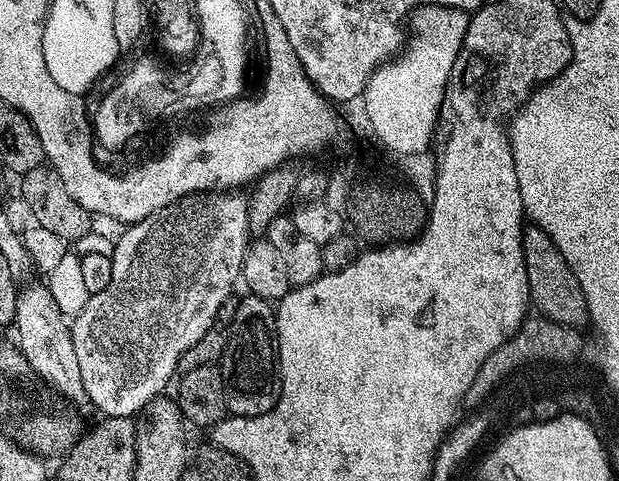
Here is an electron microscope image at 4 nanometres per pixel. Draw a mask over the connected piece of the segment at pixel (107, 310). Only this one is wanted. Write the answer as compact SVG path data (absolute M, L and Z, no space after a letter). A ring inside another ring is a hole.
M203 192L201 194L190 194L186 198L179 198L177 202L169 202L164 208L160 208L156 212L149 214L144 220L139 222L131 222L125 227L126 230L118 238L118 243L115 244L114 250L110 254L110 263L112 264L112 278L108 280L108 286L104 288L102 292L96 292L90 296L88 304L84 304L84 308L79 314L73 315L72 321L69 323L70 335L72 336L72 348L76 348L76 360L80 363L80 380L84 380L84 392L86 393L85 401L91 402L96 409L99 410L99 415L108 418L134 418L135 416L141 415L142 409L144 409L151 400L159 397L163 393L162 390L166 385L171 382L175 377L176 371L178 370L178 361L180 356L184 356L184 352L188 352L188 348L192 348L192 344L196 344L196 340L200 340L200 336L204 336L204 332L215 329L216 323L214 322L218 318L218 313L222 310L222 305L230 298L230 293L234 290L234 285L239 285L240 275L242 272L242 265L244 264L244 256L246 250L249 248L252 235L250 232L250 225L248 224L248 208L250 207L247 195L242 192Z

